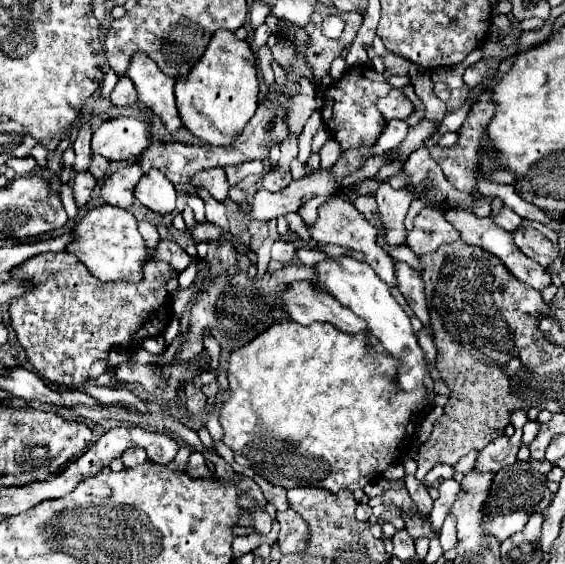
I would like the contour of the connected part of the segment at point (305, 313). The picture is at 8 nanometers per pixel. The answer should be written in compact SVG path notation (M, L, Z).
M293 284L293 288L281 296L281 302L289 308L289 316L303 326L327 322L347 334L369 332L365 320L355 316L331 294L317 292L317 288L309 288L309 284Z

